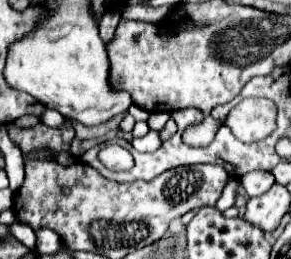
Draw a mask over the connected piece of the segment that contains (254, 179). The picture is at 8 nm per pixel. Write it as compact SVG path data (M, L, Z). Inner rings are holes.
M253 171L241 177L241 185L245 187L249 197L265 193L265 189L269 189L273 183L275 183L273 173L263 173L263 171Z

